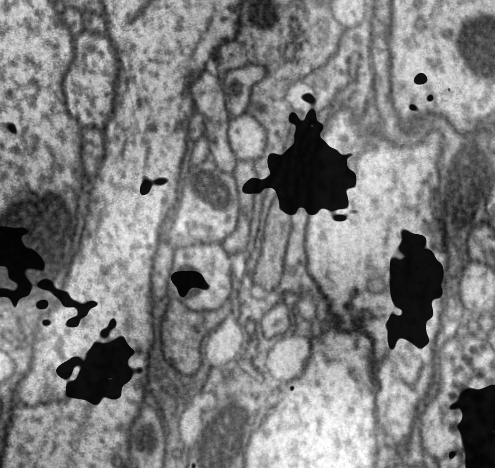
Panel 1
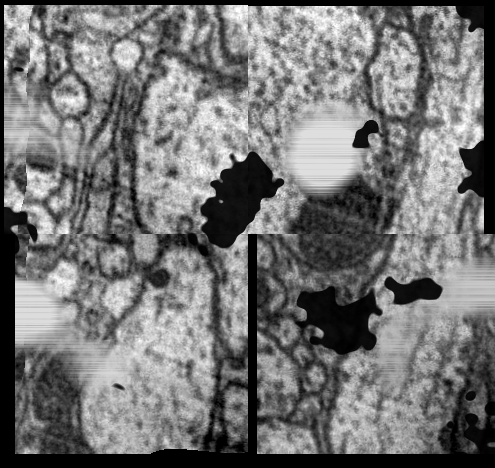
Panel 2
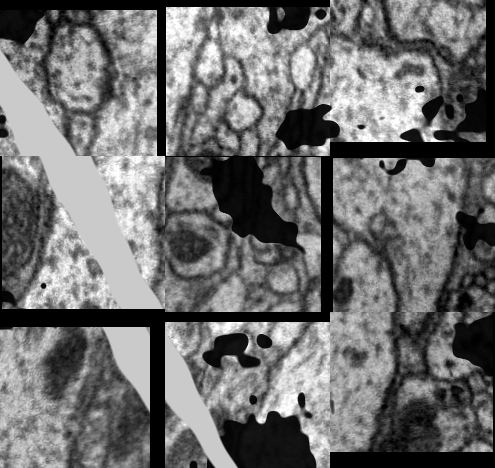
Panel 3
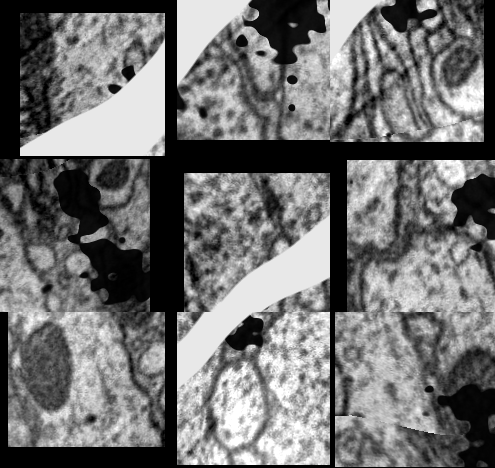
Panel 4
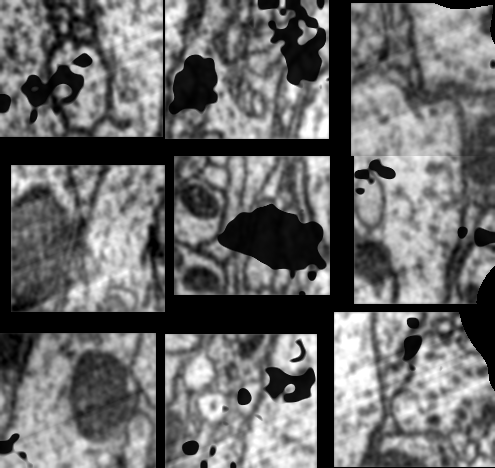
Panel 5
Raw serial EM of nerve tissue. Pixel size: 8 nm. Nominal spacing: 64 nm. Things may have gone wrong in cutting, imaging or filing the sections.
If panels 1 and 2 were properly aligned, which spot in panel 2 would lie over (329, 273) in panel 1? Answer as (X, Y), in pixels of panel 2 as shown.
(156, 229)

